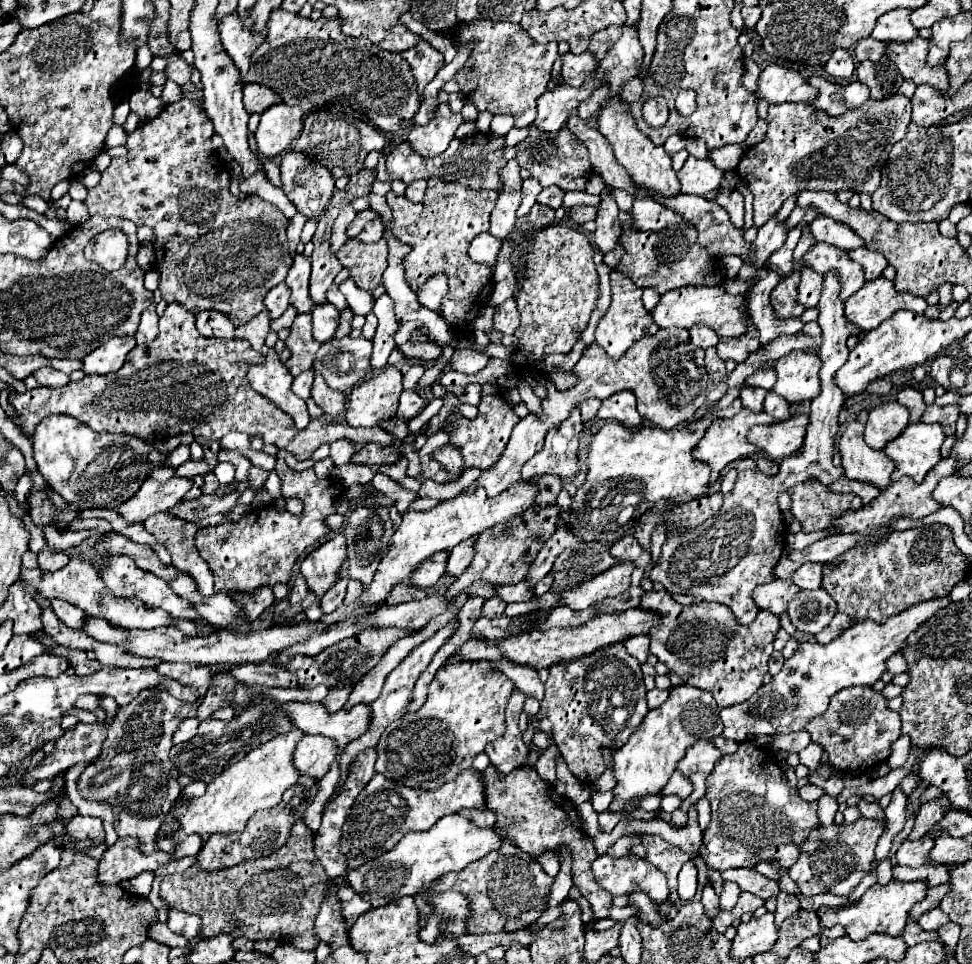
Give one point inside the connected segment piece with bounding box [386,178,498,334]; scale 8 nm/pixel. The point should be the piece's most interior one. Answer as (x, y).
(439, 230)

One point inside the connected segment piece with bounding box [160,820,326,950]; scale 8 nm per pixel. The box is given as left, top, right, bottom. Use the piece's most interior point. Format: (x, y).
(277, 897)

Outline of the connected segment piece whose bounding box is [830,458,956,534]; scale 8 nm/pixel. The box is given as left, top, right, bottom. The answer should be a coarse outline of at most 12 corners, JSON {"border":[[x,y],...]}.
{"border":[[940,460],[922,484],[892,482],[868,506],[844,512],[830,530],[870,534],[894,518],[920,520],[940,506],[938,480],[954,472]]}

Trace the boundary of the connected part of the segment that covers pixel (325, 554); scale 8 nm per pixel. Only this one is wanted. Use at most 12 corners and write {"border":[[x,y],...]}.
{"border":[[336,534],[302,560],[308,588],[322,598],[338,582],[346,538]]}

